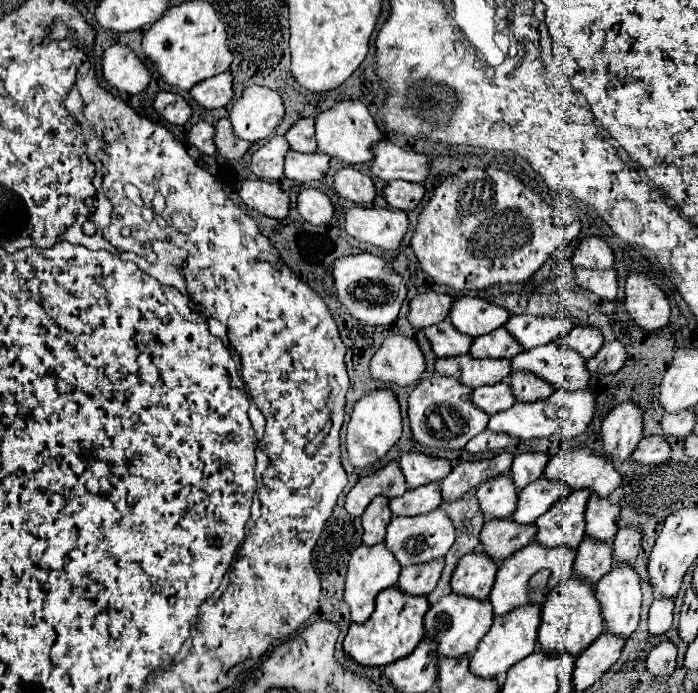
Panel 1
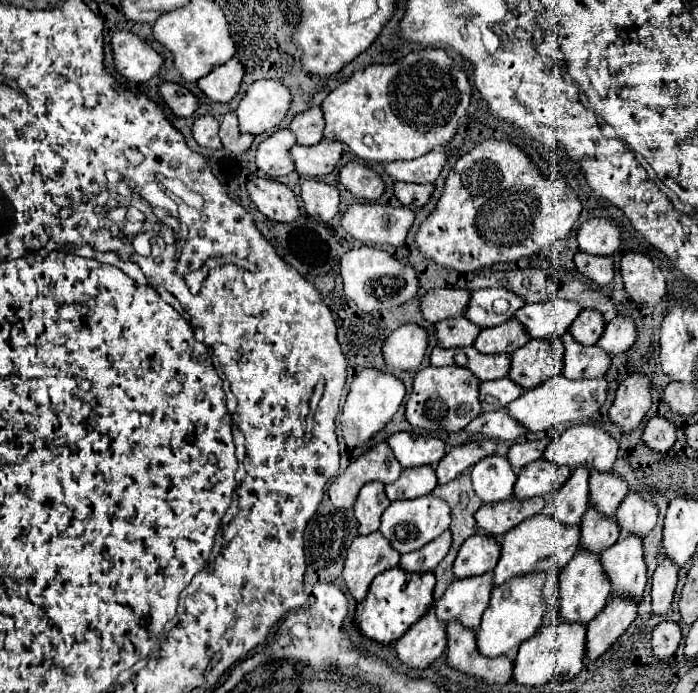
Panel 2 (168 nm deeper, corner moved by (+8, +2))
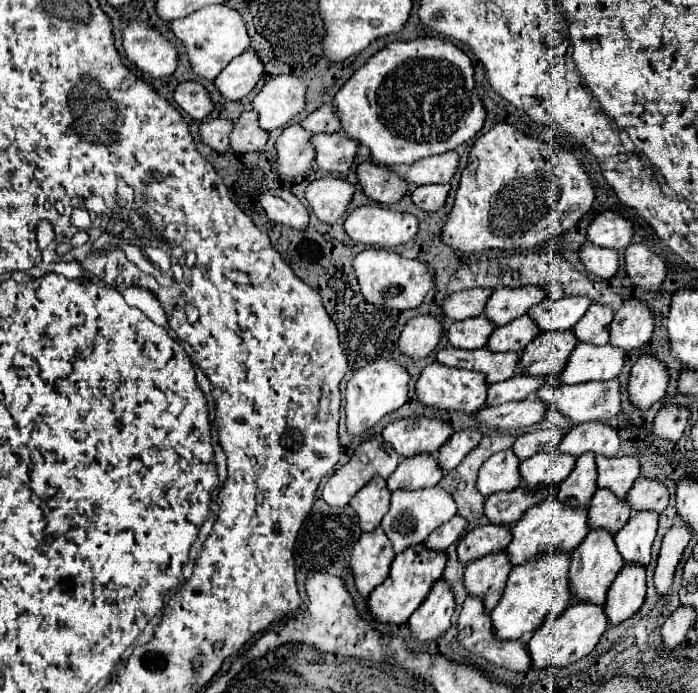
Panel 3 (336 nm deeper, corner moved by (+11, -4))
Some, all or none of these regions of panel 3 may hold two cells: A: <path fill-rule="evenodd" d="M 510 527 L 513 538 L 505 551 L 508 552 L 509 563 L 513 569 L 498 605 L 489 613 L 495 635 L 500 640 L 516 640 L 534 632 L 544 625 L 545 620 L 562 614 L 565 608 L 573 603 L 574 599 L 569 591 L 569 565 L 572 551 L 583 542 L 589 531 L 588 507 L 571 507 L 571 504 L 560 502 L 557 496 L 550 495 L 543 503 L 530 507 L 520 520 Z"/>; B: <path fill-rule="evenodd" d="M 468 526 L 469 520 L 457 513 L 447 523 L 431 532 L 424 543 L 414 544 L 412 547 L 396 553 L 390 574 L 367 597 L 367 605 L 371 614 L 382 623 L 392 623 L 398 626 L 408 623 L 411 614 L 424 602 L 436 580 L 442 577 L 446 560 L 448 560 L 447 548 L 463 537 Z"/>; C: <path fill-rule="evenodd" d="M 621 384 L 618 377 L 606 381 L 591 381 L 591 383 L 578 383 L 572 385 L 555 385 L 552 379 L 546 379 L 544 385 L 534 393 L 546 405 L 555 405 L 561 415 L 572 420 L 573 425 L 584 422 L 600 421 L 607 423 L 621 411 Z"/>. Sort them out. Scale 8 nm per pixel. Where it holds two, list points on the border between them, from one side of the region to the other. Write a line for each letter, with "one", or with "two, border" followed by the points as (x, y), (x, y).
A: two, border (571, 551), (555, 550), (541, 553), (513, 567)
B: two, border (424, 543), (430, 550), (446, 551)
C: one

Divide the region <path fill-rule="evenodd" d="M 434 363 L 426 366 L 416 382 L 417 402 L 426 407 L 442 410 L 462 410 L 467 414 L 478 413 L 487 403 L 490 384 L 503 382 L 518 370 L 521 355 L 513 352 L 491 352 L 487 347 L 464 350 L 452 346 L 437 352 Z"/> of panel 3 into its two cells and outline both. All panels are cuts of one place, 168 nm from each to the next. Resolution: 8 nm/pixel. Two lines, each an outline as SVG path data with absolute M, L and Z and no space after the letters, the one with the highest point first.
M452 346L437 352L435 361L454 368L483 372L486 383L503 382L518 370L521 355L513 352L491 352L487 347L464 350Z
M434 361L434 363L426 366L421 373L415 386L416 399L418 403L426 407L448 411L462 410L471 415L478 413L487 403L489 384L486 383L486 375L483 372L445 366Z

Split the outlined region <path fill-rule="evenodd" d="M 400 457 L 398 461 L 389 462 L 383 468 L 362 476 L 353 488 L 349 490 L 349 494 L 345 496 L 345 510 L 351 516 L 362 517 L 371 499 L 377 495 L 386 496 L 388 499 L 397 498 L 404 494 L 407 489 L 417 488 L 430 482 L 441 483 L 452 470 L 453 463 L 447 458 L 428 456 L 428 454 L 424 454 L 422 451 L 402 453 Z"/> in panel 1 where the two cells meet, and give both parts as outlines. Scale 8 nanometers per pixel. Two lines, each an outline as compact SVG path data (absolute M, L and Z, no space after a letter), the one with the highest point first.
M422 451L402 453L398 460L405 476L408 489L423 486L423 484L441 483L452 470L453 463L447 458L428 456Z
M398 461L389 462L370 474L359 478L359 481L345 496L345 510L354 517L362 517L371 499L377 495L393 499L401 496L408 489L403 471Z

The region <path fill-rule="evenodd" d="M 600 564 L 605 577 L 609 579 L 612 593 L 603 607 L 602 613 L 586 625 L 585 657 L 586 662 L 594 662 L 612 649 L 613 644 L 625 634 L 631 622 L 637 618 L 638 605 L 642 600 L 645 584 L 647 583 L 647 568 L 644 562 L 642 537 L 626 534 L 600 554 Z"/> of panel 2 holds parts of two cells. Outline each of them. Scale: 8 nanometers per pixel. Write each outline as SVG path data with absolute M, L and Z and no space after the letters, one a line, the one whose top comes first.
M631 534L619 537L613 546L600 554L600 564L611 584L611 594L639 605L647 583L642 537Z
M611 594L602 613L586 625L586 662L594 662L612 649L613 644L625 634L637 618L638 605L630 599Z

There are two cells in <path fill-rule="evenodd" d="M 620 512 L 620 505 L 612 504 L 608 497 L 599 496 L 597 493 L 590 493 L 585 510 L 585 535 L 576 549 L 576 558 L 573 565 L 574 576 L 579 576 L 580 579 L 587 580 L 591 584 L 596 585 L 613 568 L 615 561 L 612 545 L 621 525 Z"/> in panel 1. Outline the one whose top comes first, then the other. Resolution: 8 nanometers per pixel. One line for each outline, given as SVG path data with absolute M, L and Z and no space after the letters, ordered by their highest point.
M590 493L585 510L585 535L613 545L615 535L621 525L620 512L620 505L612 504L608 497Z
M584 535L576 549L573 565L574 576L587 580L596 585L613 568L614 552L612 545L597 540L595 537Z

